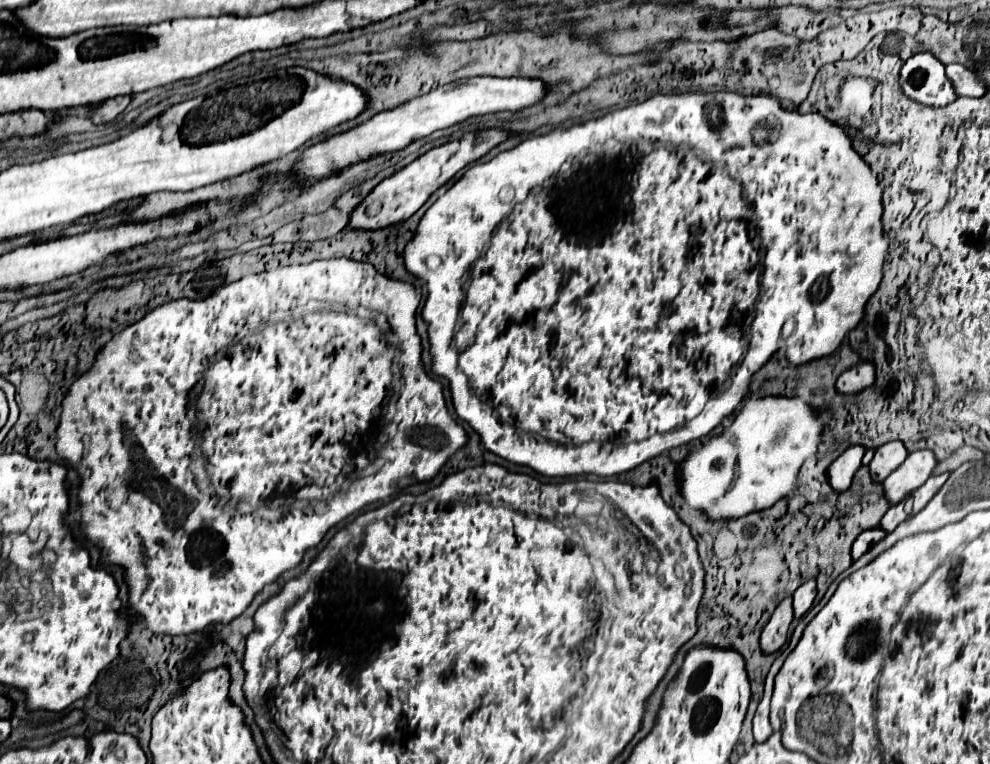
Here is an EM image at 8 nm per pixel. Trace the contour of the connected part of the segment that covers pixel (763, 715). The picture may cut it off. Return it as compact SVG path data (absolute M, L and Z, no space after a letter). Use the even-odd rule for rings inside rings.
M769 678L765 682L765 694L757 706L755 718L753 718L753 736L755 742L763 742L771 736L771 724L769 724L769 702L771 702L771 692L773 692L773 680Z

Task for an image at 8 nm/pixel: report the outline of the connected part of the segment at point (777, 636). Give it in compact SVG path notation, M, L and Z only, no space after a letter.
M785 598L773 612L773 616L769 618L769 622L765 624L763 632L761 632L761 652L763 654L773 654L779 652L783 648L783 644L787 642L787 630L789 624L793 620L793 608L791 608L791 598Z

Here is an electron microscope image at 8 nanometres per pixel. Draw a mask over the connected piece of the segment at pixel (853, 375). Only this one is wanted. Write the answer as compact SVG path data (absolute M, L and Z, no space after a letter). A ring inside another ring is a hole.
M859 362L857 366L849 368L847 372L843 372L839 378L837 378L837 392L839 394L845 394L845 396L851 396L851 394L857 394L865 388L869 388L871 384L875 382L875 368L871 362Z

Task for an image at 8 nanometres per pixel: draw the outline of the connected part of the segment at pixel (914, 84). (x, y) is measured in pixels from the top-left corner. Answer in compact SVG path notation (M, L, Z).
M919 52L905 62L901 88L909 98L927 106L947 106L957 98L951 80L945 76L945 66L931 52Z

